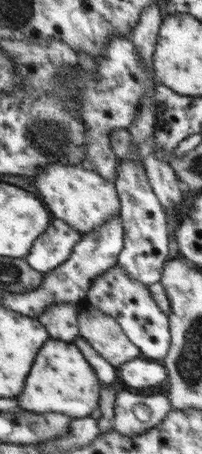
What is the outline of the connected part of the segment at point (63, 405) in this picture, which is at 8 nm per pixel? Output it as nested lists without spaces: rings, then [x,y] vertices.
[[[53,338],[47,341],[39,353],[39,359],[35,361],[31,379],[27,379],[27,387],[19,397],[21,407],[37,413],[57,411],[75,418],[89,417],[99,407],[101,381],[85,357],[78,344]]]

